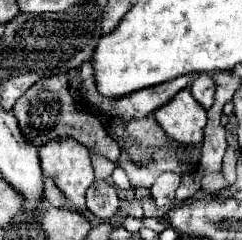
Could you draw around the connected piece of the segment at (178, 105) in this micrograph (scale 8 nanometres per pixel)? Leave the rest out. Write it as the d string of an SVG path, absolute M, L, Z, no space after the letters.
M187 87L177 93L173 101L161 105L161 109L153 113L153 117L173 141L183 145L201 145L203 127L207 123L207 111L197 105Z

